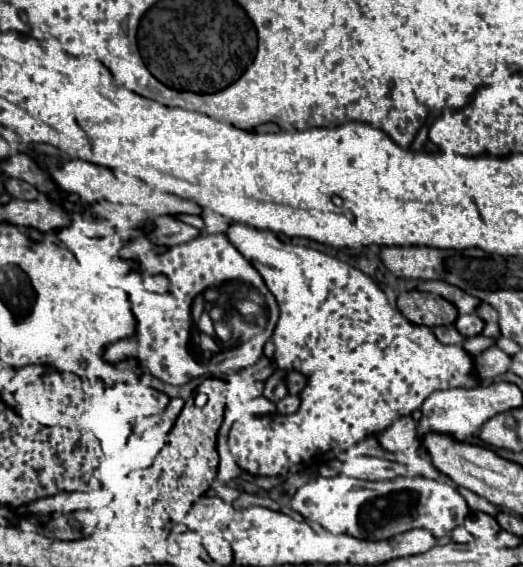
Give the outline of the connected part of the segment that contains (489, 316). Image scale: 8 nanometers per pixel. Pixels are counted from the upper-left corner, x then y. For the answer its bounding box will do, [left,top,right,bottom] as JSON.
[477,303,499,323]

